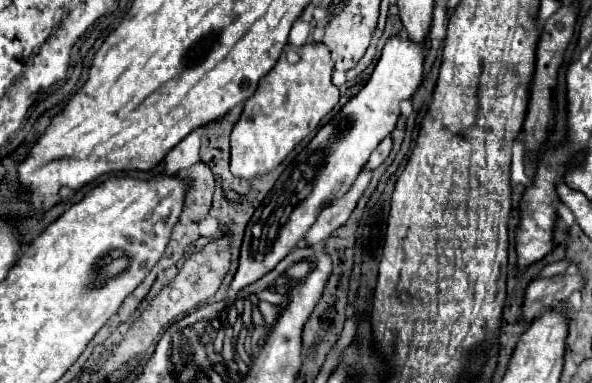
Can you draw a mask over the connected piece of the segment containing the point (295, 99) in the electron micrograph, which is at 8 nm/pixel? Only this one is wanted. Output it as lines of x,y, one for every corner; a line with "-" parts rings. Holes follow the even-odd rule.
308,42
304,46
286,44
278,64
262,80
254,96
244,102
244,110
232,130
230,170
238,178
254,178
274,170
338,102
338,88
332,84
332,54
324,44
-
294,50
300,60
288,62
286,54

